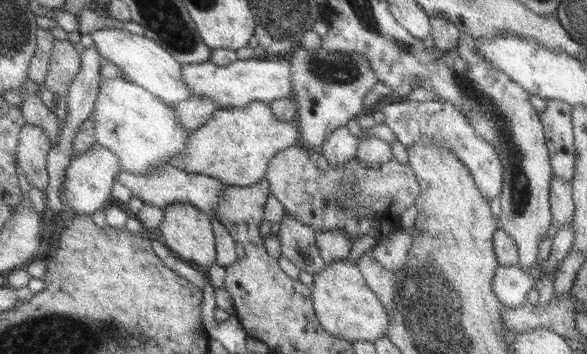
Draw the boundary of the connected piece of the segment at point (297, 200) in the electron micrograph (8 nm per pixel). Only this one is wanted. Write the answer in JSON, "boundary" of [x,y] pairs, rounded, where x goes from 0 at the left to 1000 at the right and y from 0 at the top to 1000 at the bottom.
{"boundary":[[[511,404],[470,435],[458,466],[451,508],[458,511],[462,551],[479,571],[489,605],[530,638],[540,658],[581,650],[595,664],[601,684],[624,664],[635,667],[646,686],[666,675],[681,641],[683,605],[704,576],[709,579],[719,542],[702,472],[673,446],[646,472],[625,472],[605,438],[584,466],[566,472],[554,438],[537,432]]]}

